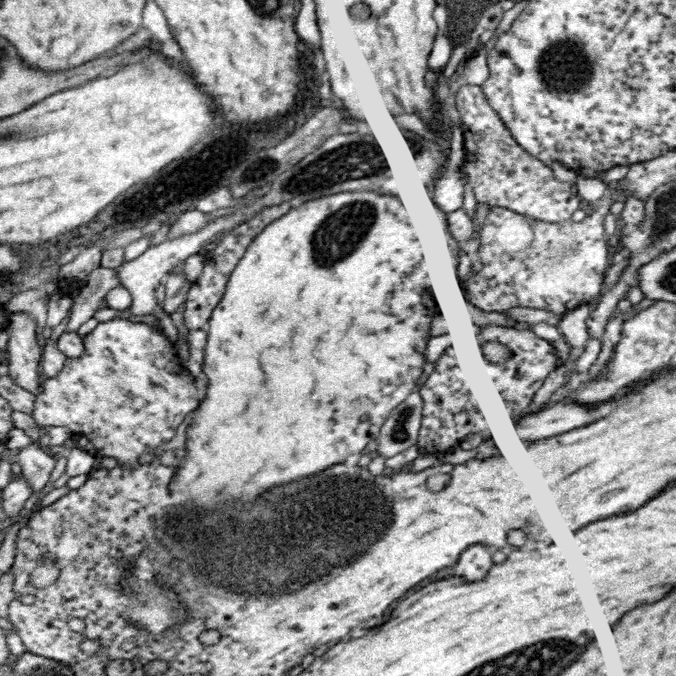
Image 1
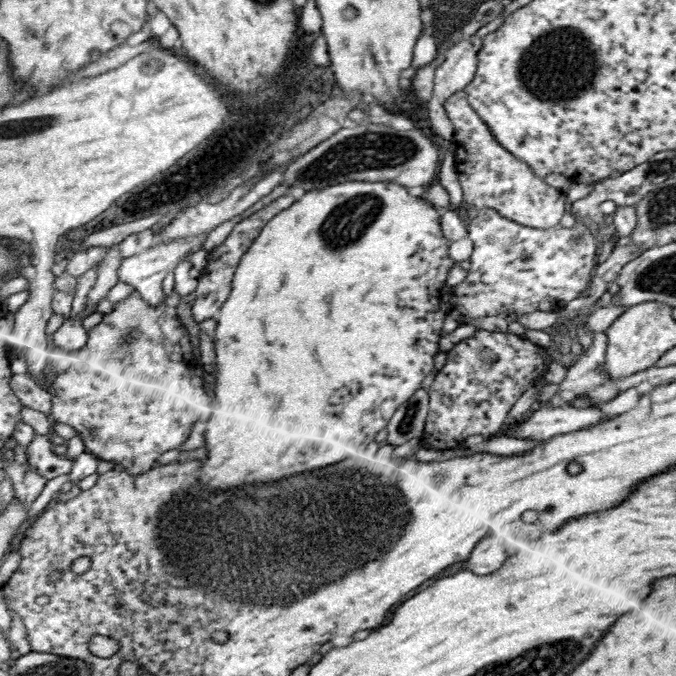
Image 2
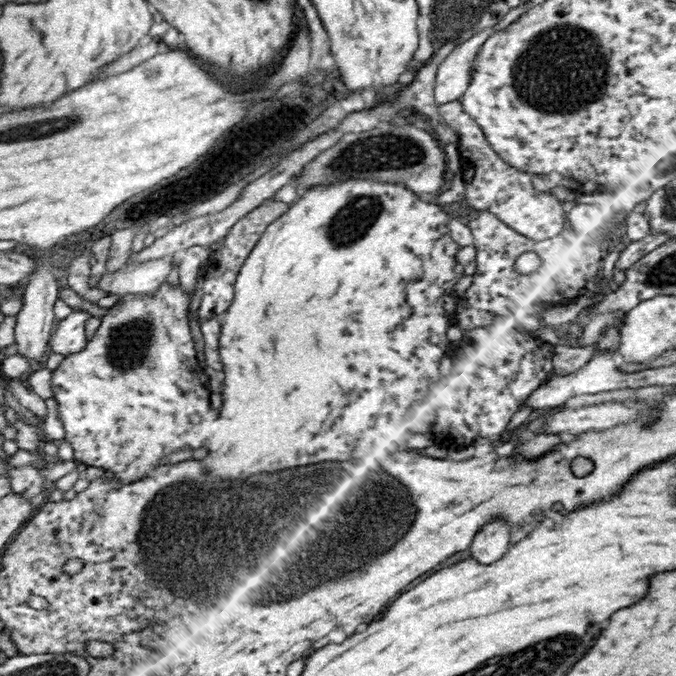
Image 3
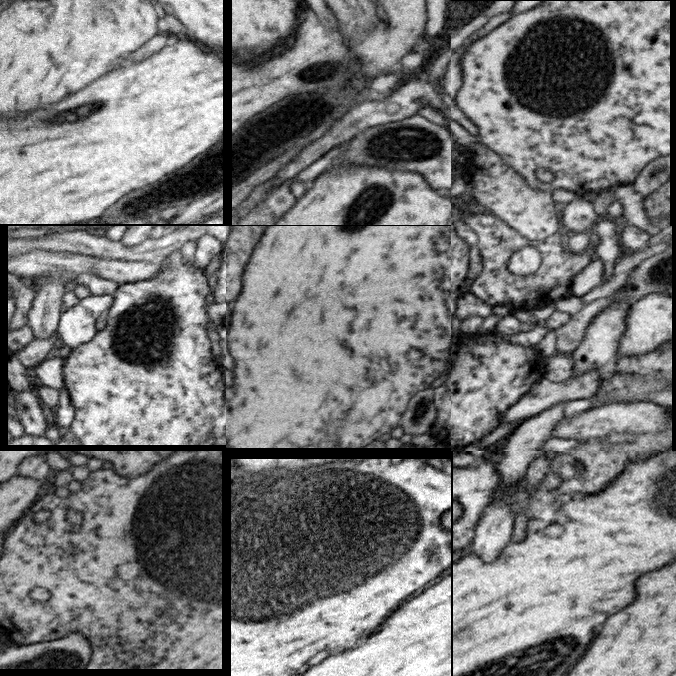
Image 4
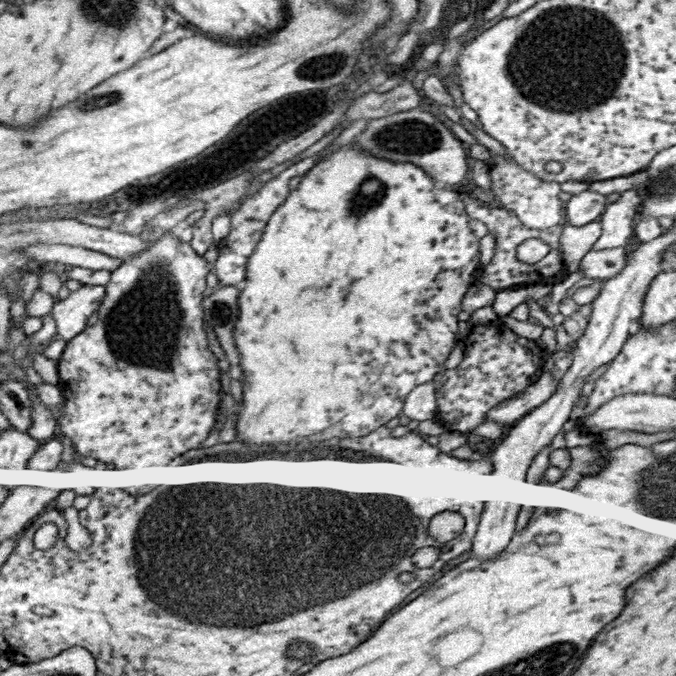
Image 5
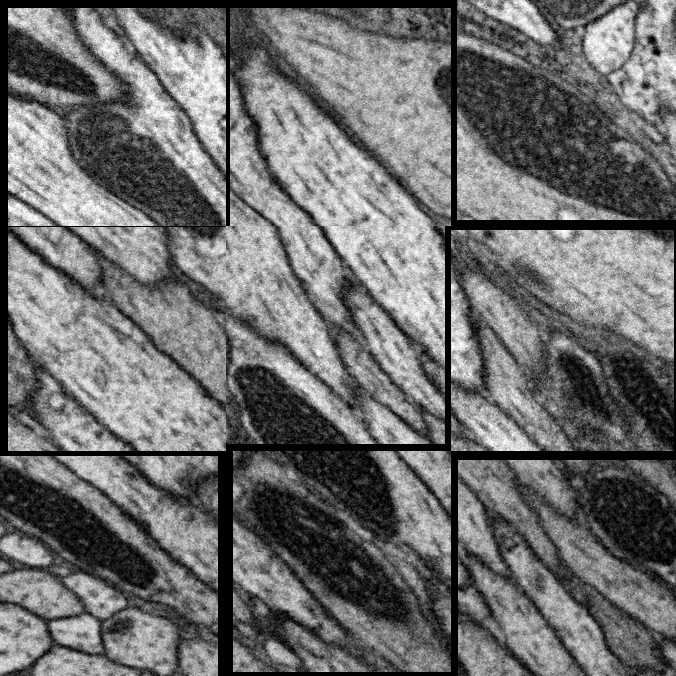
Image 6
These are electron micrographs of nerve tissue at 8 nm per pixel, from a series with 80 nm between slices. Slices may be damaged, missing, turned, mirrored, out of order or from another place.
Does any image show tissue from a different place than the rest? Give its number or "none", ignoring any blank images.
6

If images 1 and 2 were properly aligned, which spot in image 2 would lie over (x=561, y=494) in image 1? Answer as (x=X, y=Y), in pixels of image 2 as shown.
(x=548, y=496)

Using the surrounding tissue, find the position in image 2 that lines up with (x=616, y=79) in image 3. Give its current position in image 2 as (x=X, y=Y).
(x=616, y=73)

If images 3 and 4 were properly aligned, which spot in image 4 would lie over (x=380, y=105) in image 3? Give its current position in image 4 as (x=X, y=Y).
(x=390, y=100)

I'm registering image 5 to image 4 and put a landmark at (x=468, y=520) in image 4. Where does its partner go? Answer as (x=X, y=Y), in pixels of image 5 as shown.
(x=466, y=533)

